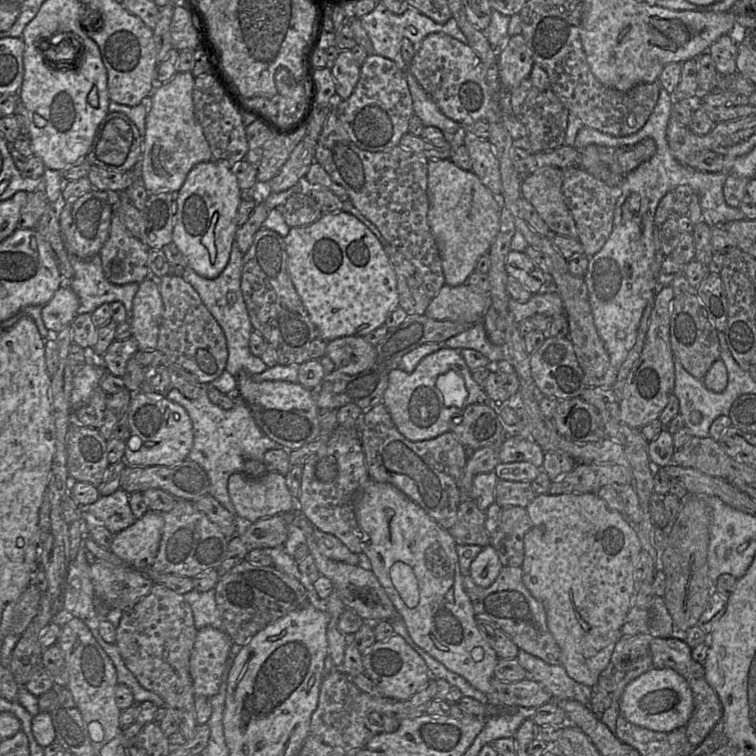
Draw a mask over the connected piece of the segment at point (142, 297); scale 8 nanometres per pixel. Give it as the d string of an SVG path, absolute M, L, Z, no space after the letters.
M151 274L139 283L129 320L139 350L155 350L164 311L158 281Z

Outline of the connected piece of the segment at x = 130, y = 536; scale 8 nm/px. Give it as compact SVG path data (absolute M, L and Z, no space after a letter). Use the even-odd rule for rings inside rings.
M148 510L141 519L114 535L110 551L127 566L143 571L157 557L163 526L163 513Z

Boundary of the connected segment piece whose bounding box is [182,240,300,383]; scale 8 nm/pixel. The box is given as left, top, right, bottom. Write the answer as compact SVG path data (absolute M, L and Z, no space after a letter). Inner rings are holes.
M237 241L232 243L229 261L222 273L214 279L208 279L197 274L191 267L187 267L182 278L191 284L198 292L203 304L212 314L218 324L221 326L227 343L228 359L226 363L226 371L237 376L241 371L246 371L252 376L254 381L287 381L290 383L298 382L299 364L291 364L283 366L277 364L268 368L260 357L253 355L250 351L249 342L250 335L254 330L246 304L241 292L241 276L243 268L243 253L240 251Z

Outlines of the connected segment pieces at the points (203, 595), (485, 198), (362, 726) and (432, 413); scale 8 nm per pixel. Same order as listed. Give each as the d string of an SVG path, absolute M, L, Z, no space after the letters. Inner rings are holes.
M195 589L186 593L184 599L191 606L197 630L205 626L223 630L220 612L215 600L215 590L199 592Z
M450 159L428 160L428 224L437 244L445 283L460 286L467 283L478 260L486 253L500 228L499 196L482 184L472 171L465 171Z
M336 668L321 683L318 705L311 716L310 734L345 753L365 748L367 742L376 734L394 732L402 720L424 714L434 699L435 680L432 677L408 700L398 701L388 697L374 697L361 691L350 677Z
M441 348L423 358L412 373L397 368L388 376L388 385L382 402L398 431L410 441L430 440L449 432L453 420L462 415L471 404L491 407L507 427L517 422L517 414L507 403L492 400L473 379L460 350Z

